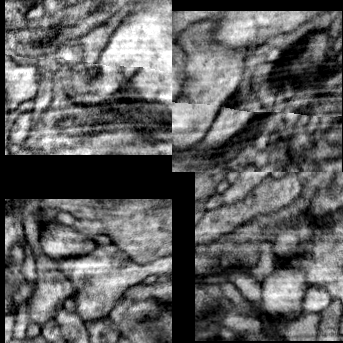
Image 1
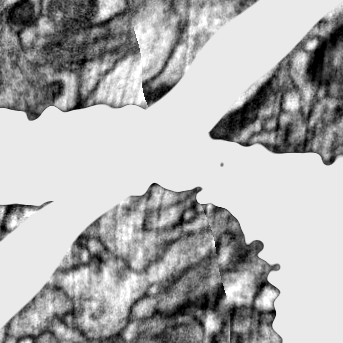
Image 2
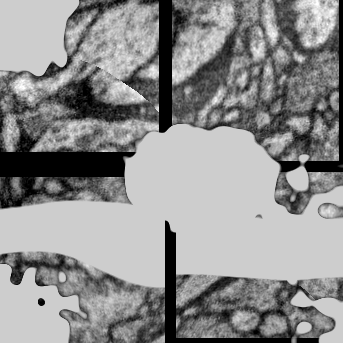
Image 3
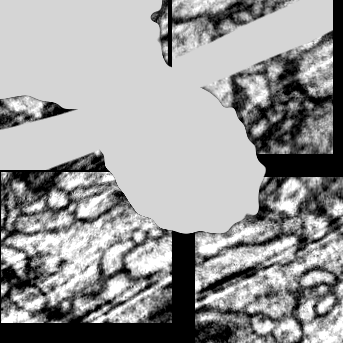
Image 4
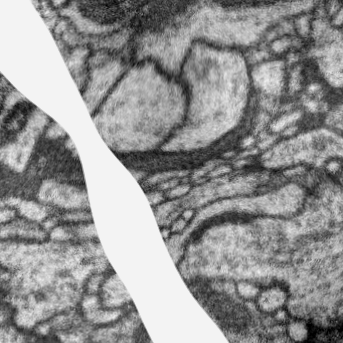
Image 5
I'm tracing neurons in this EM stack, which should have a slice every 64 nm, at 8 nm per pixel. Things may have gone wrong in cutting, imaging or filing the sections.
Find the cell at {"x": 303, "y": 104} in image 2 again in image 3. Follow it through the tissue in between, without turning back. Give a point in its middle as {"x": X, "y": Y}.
{"x": 282, "y": 58}

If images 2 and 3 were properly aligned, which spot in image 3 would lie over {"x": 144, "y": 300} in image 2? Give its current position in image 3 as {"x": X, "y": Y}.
{"x": 129, "y": 324}

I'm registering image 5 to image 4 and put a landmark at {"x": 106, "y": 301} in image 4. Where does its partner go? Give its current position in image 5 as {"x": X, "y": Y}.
{"x": 92, "y": 318}

